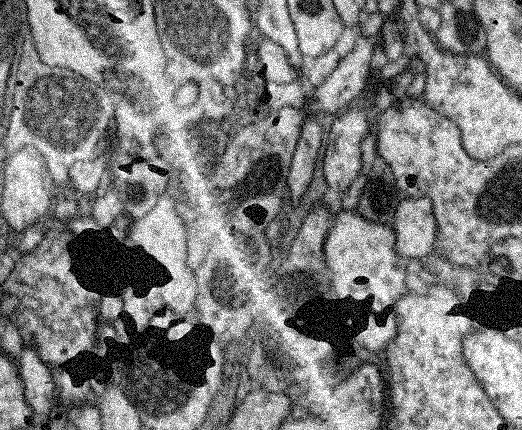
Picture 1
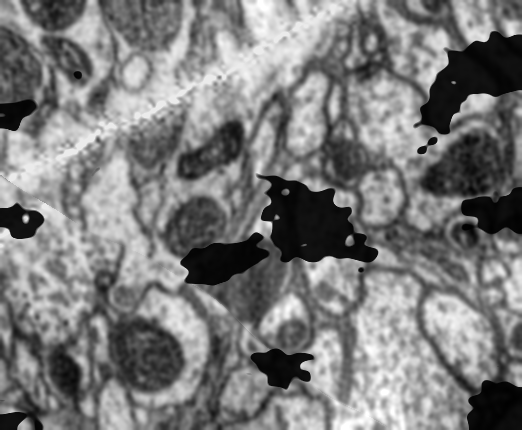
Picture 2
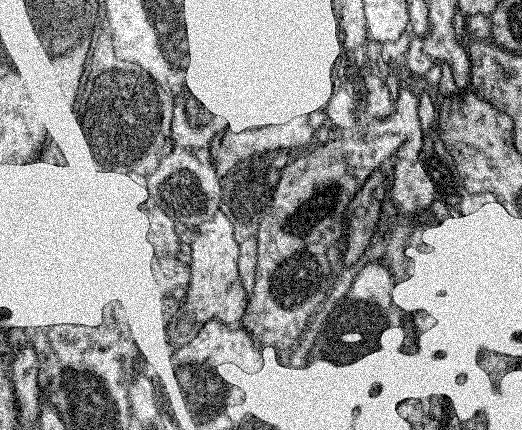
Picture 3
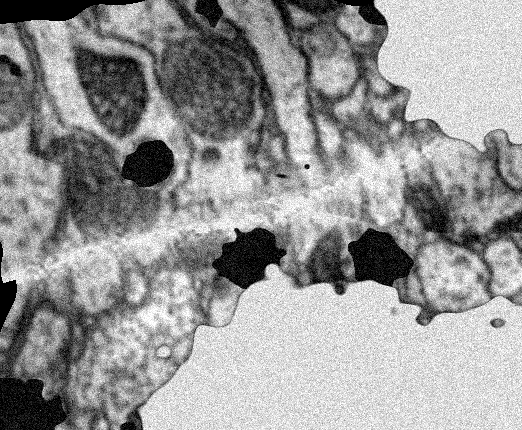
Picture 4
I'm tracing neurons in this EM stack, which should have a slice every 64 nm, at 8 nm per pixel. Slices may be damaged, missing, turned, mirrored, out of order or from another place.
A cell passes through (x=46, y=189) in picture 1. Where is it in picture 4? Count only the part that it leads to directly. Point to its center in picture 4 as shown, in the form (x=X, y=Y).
(x=97, y=278)

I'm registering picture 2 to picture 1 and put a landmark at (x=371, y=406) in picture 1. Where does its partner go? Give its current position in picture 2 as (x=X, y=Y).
(x=333, y=374)

